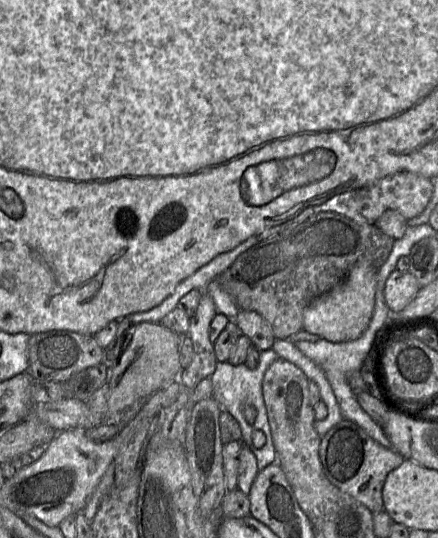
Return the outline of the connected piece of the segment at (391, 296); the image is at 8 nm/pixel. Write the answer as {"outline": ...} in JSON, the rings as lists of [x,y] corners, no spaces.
{"outline":[[[394,270],[384,287],[384,298],[391,314],[401,312],[416,296],[420,287],[412,273]]]}

